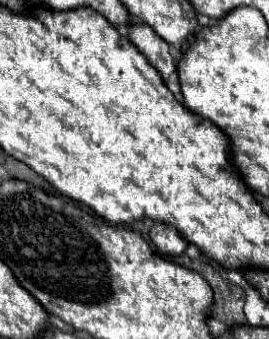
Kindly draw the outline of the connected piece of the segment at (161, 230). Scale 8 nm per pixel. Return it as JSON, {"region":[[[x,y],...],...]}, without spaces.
{"region":[[[160,221],[152,225],[150,239],[158,247],[158,251],[166,255],[180,255],[188,247],[188,241],[178,233],[178,229],[174,229],[172,225],[160,223]]]}

